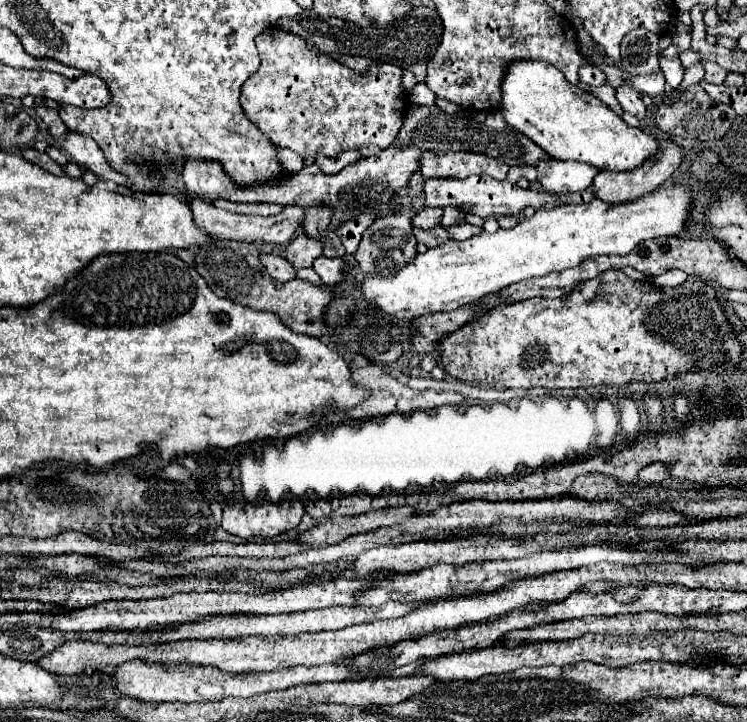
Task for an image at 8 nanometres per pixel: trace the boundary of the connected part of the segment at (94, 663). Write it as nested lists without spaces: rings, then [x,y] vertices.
[[[69,640],[35,662],[45,670],[51,670],[55,678],[65,678],[81,672],[95,672],[99,666],[117,666],[131,658],[137,658],[137,646]]]

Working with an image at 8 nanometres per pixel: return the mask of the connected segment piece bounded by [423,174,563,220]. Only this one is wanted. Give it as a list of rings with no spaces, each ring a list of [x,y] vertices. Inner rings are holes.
[[[473,174],[469,178],[429,178],[423,182],[423,192],[425,192],[425,206],[461,206],[473,216],[479,218],[491,216],[515,216],[522,212],[526,207],[535,209],[544,207],[546,202],[551,200],[552,208],[559,206],[563,202],[561,196],[539,192],[539,190],[523,190],[517,184],[511,184],[509,180],[495,180],[485,174]]]

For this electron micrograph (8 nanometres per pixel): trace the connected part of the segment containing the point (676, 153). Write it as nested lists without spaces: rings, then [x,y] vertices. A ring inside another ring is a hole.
[[[665,136],[661,138],[661,154],[653,160],[647,160],[639,170],[631,170],[631,172],[599,172],[595,176],[593,182],[593,194],[599,200],[607,200],[607,204],[621,204],[621,202],[631,202],[633,198],[641,198],[643,194],[655,192],[663,182],[667,182],[667,178],[675,172],[675,168],[679,168],[685,152],[671,140],[667,140]]]

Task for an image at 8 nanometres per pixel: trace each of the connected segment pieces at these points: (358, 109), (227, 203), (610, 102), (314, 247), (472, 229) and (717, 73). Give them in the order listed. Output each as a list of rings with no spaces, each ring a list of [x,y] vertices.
[[[267,28],[255,38],[261,66],[241,88],[241,106],[249,120],[271,138],[273,144],[285,146],[299,156],[339,156],[341,152],[355,150],[361,156],[379,156],[399,134],[407,96],[401,90],[401,68],[393,64],[371,66],[359,74],[329,56],[317,56],[307,48],[307,42],[279,28]]]
[[[213,200],[213,204],[217,208],[225,208],[237,214],[261,214],[261,216],[273,216],[279,214],[283,208],[275,206],[275,204],[239,204],[239,202],[231,202],[231,200]]]
[[[605,84],[605,86],[599,86],[599,88],[591,88],[591,94],[597,96],[601,102],[605,102],[615,114],[623,114],[623,110],[621,110],[621,106],[619,106],[619,102],[615,98],[615,88],[613,86]]]
[[[297,236],[285,246],[285,258],[293,264],[293,268],[313,266],[313,260],[321,256],[321,244],[311,236]]]
[[[463,223],[462,226],[450,226],[449,233],[452,233],[453,240],[466,240],[467,238],[479,234],[483,228],[472,225],[470,223]]]
[[[701,62],[701,66],[703,66],[703,70],[705,70],[705,80],[707,80],[707,82],[721,84],[721,82],[725,80],[725,76],[727,76],[727,70],[721,68],[721,66],[715,64],[715,62]]]

